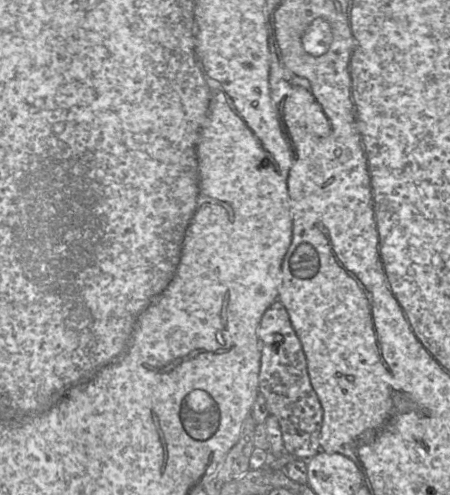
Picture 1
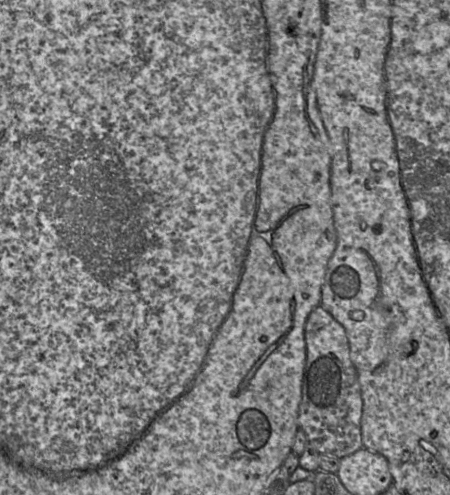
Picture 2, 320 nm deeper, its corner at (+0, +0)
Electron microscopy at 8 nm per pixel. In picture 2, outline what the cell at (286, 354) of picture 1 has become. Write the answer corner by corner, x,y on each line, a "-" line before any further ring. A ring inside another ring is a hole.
322,306
309,315
304,337
306,364
302,381
298,426
319,453
341,459
364,448
361,436
363,400
356,369
350,358
347,334

